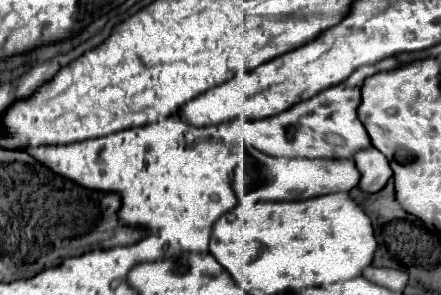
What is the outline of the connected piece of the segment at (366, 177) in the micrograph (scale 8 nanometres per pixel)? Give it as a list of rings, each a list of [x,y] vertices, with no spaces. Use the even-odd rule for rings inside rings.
[[[373,146],[359,150],[355,154],[355,164],[361,172],[359,188],[363,192],[379,192],[387,184],[387,180],[393,176],[387,158]]]

